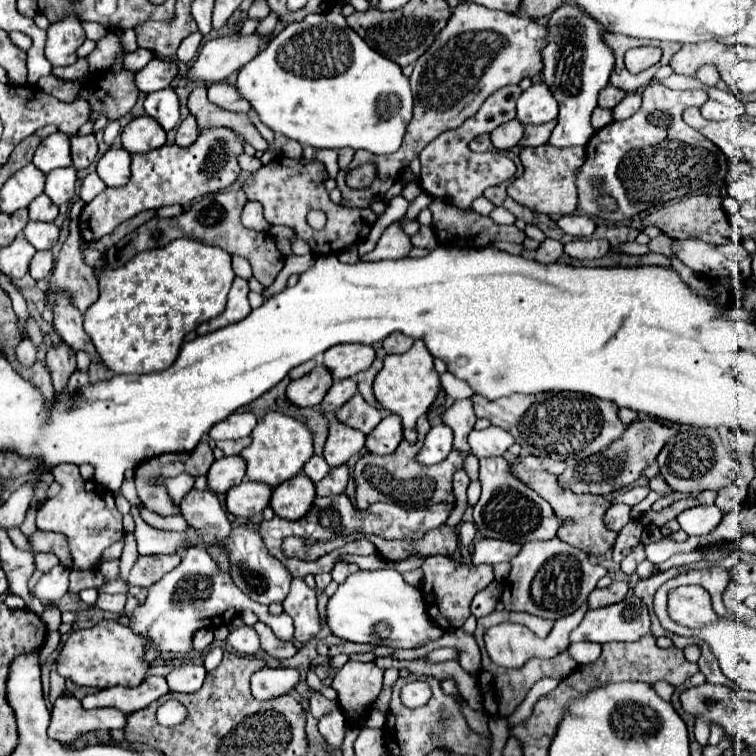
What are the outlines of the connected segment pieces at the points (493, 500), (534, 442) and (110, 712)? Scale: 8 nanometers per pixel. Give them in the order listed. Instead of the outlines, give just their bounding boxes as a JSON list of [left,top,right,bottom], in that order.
[[473,457,563,545],[471,393,625,463],[49,696,127,743]]

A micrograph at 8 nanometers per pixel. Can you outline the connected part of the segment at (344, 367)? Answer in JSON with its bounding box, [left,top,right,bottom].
[323,345,375,379]

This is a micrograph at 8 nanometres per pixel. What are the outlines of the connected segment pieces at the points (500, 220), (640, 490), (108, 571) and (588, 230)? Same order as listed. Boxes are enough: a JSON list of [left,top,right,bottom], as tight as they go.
[[491,207,515,225],[611,485,649,505],[99,559,119,581],[557,213,595,237]]

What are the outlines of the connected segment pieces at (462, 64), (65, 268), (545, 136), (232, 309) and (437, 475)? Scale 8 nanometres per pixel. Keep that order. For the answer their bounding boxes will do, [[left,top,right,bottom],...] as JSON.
[[337,3,547,207],[49,219,99,311],[519,119,557,147],[197,279,251,335],[355,415,467,511]]

